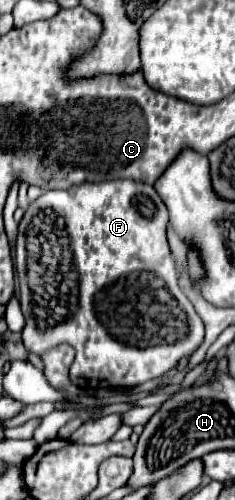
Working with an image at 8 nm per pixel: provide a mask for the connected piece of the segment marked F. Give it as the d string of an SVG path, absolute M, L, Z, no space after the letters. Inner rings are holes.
M116 179L116 181L102 181L102 183L80 183L74 185L68 191L62 189L54 189L54 191L46 191L42 197L36 199L36 209L34 211L42 211L44 207L54 209L60 217L64 217L66 221L66 231L70 235L70 247L72 247L72 255L74 255L74 265L76 265L76 273L78 273L78 283L46 283L44 275L40 273L24 273L20 275L20 305L22 305L22 313L26 317L26 327L22 331L22 341L24 347L28 351L34 351L36 355L44 353L44 349L50 349L54 343L68 343L74 347L76 351L76 359L70 367L70 377L72 383L76 383L78 387L108 387L108 389L120 389L120 387L134 387L140 385L144 381L162 377L164 373L168 373L170 369L174 369L182 357L190 357L204 341L204 323L198 317L196 309L192 307L192 303L188 301L188 297L180 291L178 287L178 273L176 273L176 265L168 247L168 239L166 239L166 227L168 227L168 211L166 205L162 203L160 195L156 193L156 189L152 185L146 183L138 183L132 179Z

